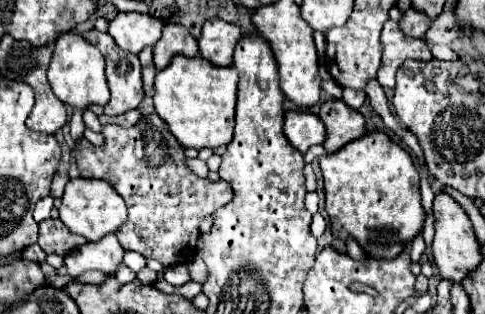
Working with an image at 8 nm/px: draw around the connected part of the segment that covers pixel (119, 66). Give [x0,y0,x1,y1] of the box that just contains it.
[83,30,143,116]

